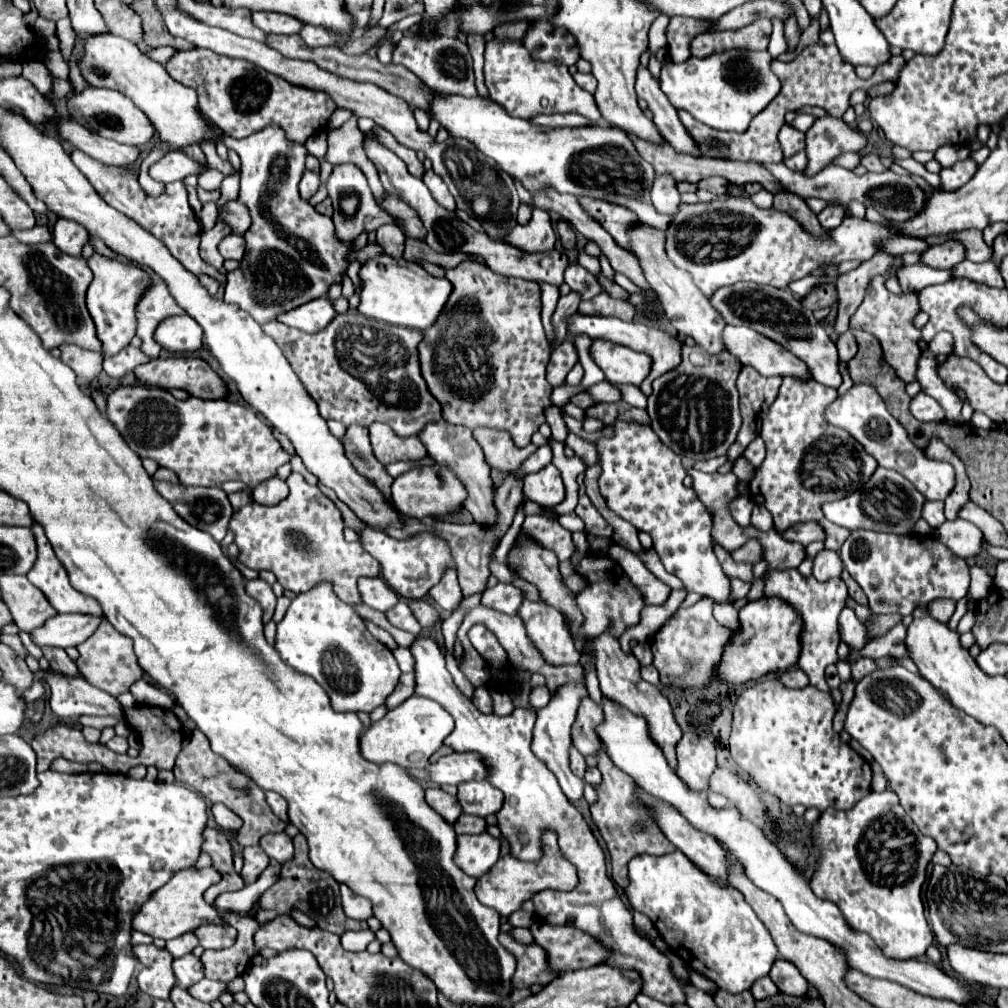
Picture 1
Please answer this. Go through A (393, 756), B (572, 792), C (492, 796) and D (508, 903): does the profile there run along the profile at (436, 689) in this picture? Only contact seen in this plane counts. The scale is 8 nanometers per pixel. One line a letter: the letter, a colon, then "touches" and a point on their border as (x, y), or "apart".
A: touches (444, 709)
B: touches (545, 763)
C: touches (501, 792)
D: touches (543, 855)

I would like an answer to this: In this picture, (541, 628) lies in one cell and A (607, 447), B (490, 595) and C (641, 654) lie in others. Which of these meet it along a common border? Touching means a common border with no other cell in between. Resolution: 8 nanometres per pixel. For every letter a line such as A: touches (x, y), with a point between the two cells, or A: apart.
A: apart
B: touches (519, 606)
C: apart

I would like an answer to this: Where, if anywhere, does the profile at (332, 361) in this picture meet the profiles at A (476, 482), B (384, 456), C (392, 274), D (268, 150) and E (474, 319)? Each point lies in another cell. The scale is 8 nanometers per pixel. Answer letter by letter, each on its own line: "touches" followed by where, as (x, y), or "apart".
A: touches (428, 424)
B: touches (392, 430)
C: touches (388, 322)
D: touches (268, 321)
E: touches (425, 379)

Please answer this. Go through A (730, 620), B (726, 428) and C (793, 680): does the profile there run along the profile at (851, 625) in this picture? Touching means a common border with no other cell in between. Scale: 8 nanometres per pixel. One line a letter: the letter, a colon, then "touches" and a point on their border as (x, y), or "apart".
A: apart
B: apart
C: apart

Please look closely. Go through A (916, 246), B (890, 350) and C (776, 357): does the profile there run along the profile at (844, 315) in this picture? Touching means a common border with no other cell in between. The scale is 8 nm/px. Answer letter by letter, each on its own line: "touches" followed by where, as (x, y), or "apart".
A: touches (891, 254)
B: touches (863, 298)
C: apart

